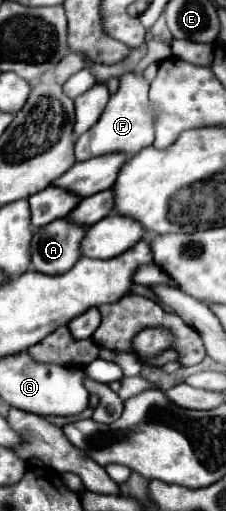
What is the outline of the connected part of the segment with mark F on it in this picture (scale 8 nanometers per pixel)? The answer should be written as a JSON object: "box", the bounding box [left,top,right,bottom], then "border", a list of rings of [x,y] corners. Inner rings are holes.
{"box":[75,72,155,162],"border":[[[125,72],[123,76],[119,76],[119,90],[109,98],[105,112],[101,114],[101,120],[75,142],[75,160],[85,162],[93,156],[103,156],[111,152],[125,152],[127,156],[135,156],[139,150],[151,146],[155,138],[153,134],[155,112],[147,92],[149,82],[145,80],[143,74]]]}

